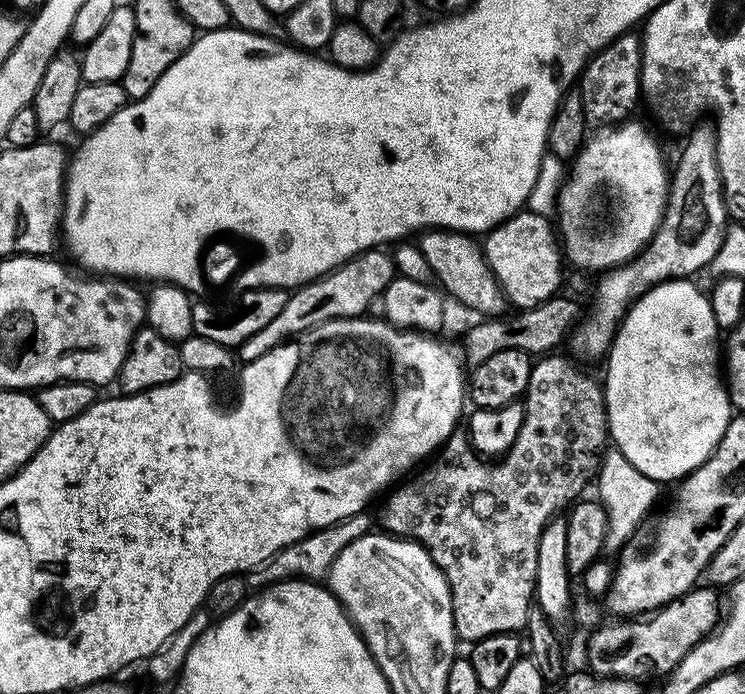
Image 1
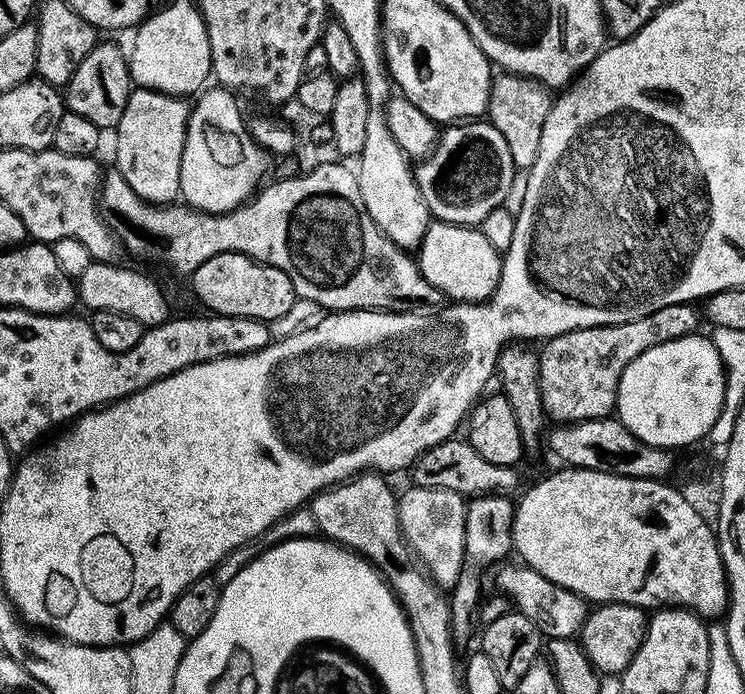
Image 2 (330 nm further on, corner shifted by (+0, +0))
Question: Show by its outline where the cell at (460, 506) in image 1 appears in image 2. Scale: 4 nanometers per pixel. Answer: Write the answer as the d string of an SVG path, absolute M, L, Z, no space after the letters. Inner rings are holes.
M689 302L687 304L671 304L670 306L662 306L662 310L654 310L654 314L646 314L642 318L637 320L631 320L625 324L603 324L597 328L575 328L573 332L564 332L560 336L551 337L543 345L544 349L539 349L539 363L540 363L540 390L541 390L541 402L544 404L545 413L549 417L553 416L553 421L556 422L575 422L578 420L597 420L603 416L612 416L616 406L616 391L618 390L618 382L622 378L622 374L626 370L626 366L630 362L634 362L634 358L638 358L638 354L642 354L646 350L650 350L656 344L661 344L667 340L677 340L683 336L693 335L697 331L696 328L702 323L701 309L695 303Z

